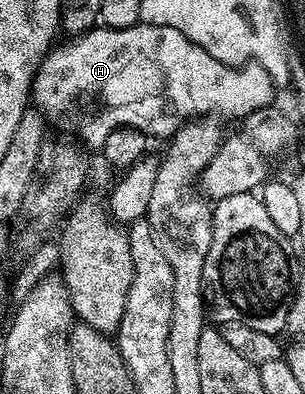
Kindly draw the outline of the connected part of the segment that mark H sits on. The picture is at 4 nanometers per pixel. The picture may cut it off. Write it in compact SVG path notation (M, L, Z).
M138 24L122 30L94 28L69 40L66 46L54 45L51 54L57 57L57 67L46 78L41 72L33 78L32 105L40 111L46 123L57 122L59 129L70 130L74 134L70 135L79 140L82 147L90 146L94 152L100 151L111 132L124 126L142 130L153 138L170 138L181 125L197 117L243 120L253 111L268 109L275 90L275 83L262 66L249 63L231 67L214 62L209 53L203 52L170 26Z

